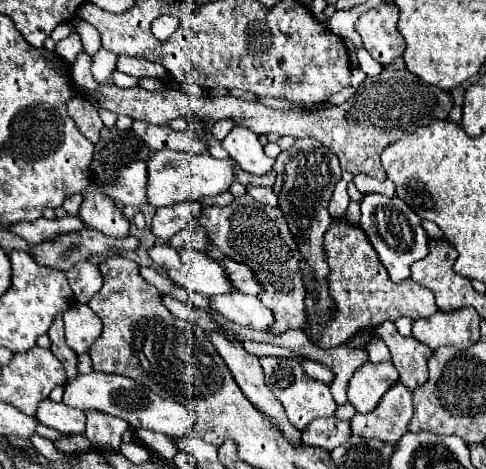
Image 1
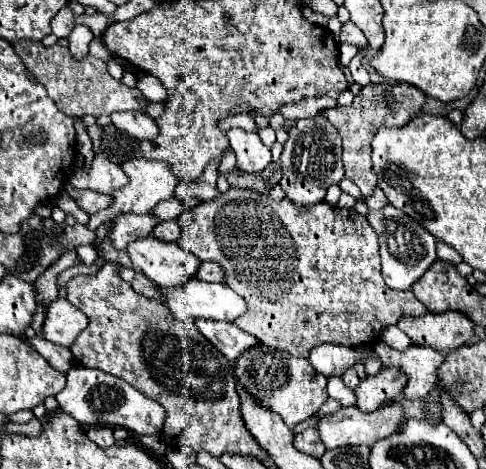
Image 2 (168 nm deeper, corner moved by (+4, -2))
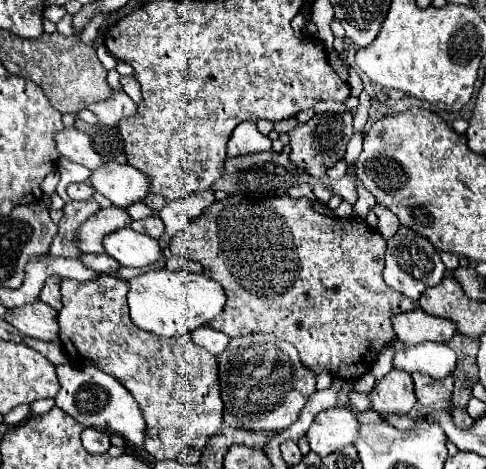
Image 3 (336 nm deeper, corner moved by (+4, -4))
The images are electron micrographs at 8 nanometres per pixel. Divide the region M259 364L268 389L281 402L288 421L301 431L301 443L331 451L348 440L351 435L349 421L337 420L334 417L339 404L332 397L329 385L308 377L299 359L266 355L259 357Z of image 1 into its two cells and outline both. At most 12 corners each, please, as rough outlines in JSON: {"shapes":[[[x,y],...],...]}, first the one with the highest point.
{"shapes":[[[266,355],[268,389],[301,431],[335,416],[329,385],[308,377],[299,359]],[[320,417],[301,430],[301,443],[331,451],[351,435],[349,421]]]}

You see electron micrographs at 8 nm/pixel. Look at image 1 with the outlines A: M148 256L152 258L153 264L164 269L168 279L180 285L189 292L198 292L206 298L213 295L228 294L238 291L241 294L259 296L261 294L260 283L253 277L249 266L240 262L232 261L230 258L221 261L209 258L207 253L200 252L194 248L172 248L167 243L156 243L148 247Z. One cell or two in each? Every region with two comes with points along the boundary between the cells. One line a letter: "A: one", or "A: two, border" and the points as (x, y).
A: two, border (219, 261), (218, 263), (223, 269), (228, 283), (235, 290)

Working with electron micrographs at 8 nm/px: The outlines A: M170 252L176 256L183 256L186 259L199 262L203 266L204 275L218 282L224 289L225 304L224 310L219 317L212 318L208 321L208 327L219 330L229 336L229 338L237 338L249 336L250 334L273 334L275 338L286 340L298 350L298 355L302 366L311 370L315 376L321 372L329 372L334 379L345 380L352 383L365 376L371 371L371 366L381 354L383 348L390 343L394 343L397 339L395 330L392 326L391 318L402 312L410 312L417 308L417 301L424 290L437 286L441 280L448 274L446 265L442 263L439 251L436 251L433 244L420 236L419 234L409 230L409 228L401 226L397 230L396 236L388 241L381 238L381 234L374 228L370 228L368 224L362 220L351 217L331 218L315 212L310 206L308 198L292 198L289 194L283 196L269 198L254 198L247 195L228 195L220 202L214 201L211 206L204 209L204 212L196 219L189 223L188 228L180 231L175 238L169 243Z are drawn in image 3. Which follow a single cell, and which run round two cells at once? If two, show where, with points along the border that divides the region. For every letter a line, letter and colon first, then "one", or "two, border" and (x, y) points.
A: two, border (387, 241), (384, 251), (382, 279), (415, 304)

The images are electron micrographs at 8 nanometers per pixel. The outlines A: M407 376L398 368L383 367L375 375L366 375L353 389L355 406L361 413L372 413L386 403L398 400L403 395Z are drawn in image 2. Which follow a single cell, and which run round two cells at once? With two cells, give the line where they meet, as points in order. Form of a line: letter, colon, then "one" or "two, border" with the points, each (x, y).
A: one

